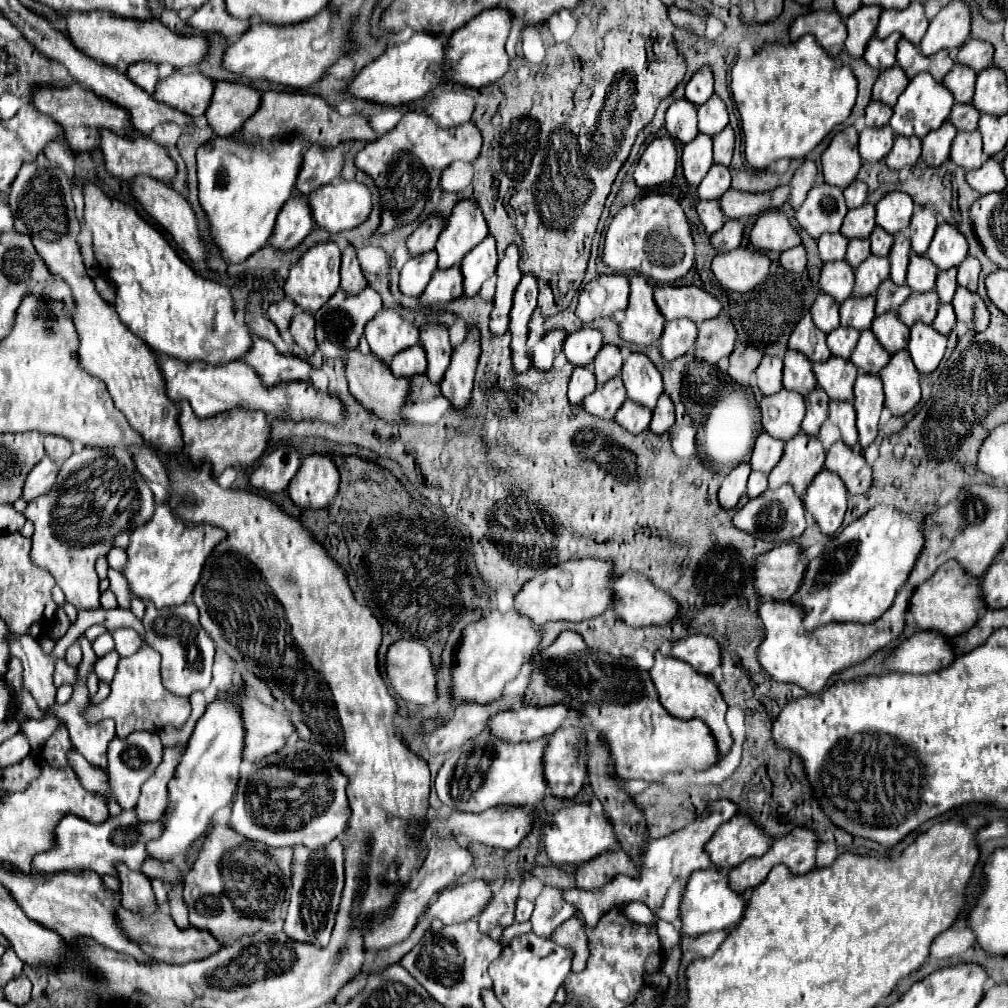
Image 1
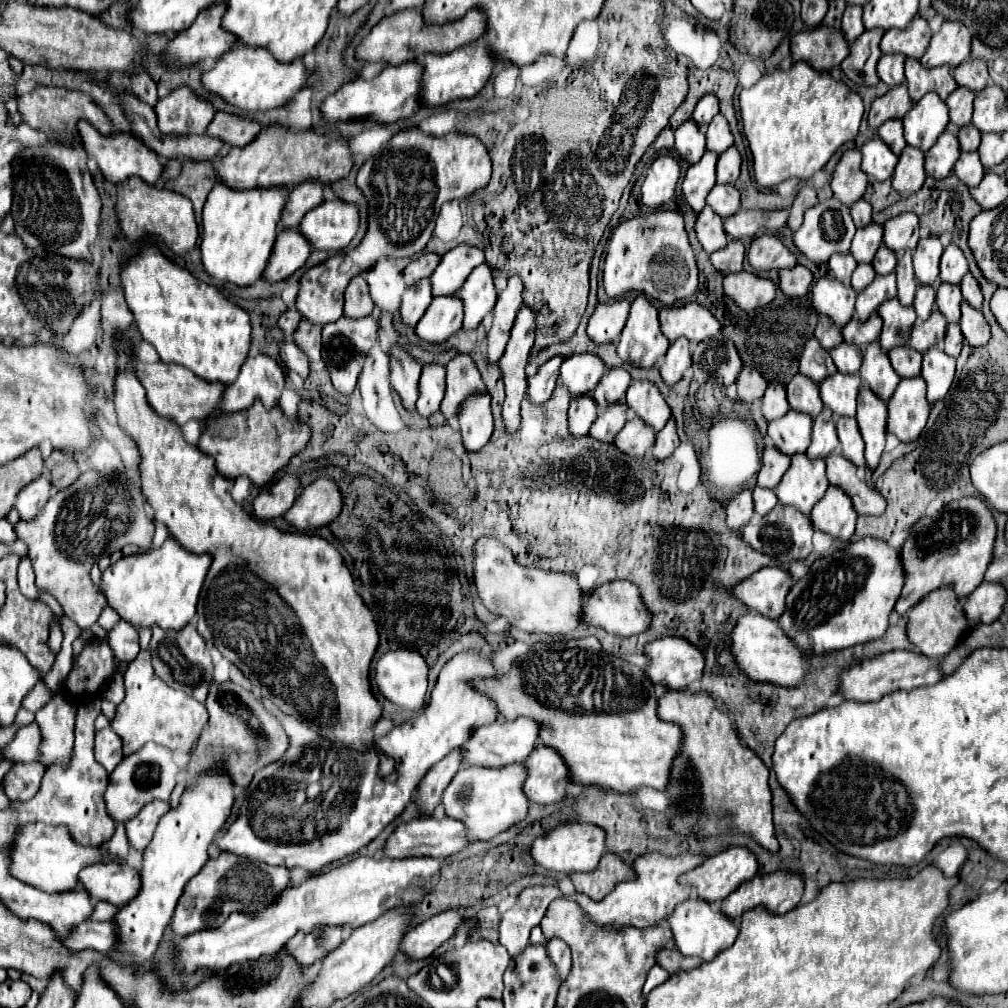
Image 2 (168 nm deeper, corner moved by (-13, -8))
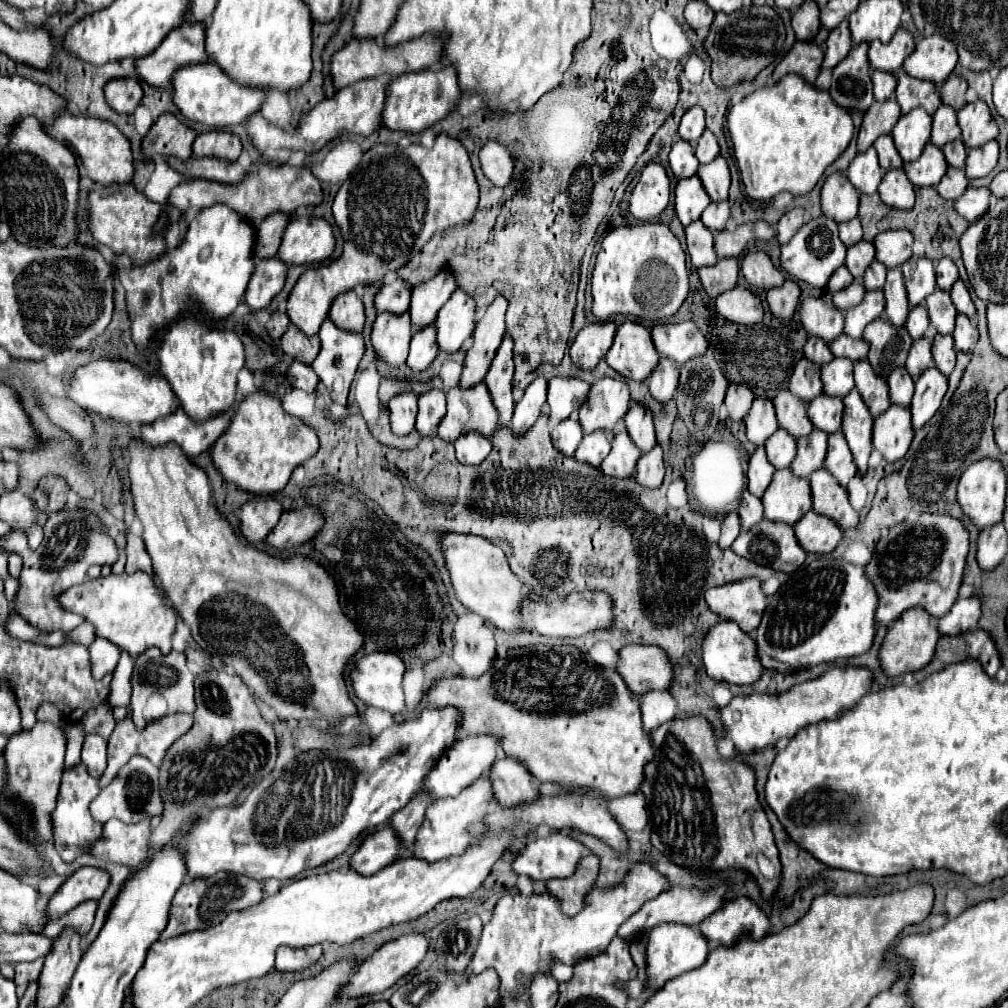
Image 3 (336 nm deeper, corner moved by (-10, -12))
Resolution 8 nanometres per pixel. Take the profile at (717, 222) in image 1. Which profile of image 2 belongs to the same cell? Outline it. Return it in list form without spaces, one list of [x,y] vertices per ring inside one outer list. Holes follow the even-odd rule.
[[[710,207],[702,209],[702,213],[696,219],[694,229],[696,229],[696,237],[698,237],[700,245],[704,247],[704,251],[708,255],[726,247],[726,243],[728,243],[728,237],[722,229],[722,219]]]

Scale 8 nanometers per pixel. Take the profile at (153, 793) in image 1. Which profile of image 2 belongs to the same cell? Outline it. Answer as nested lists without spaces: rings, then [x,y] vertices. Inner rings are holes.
[[[152,801],[152,803],[144,805],[144,809],[138,815],[134,815],[130,821],[126,821],[124,827],[126,827],[126,837],[128,837],[130,847],[142,853],[146,849],[146,845],[152,841],[152,835],[156,831],[160,817],[168,811],[170,811],[168,803]]]

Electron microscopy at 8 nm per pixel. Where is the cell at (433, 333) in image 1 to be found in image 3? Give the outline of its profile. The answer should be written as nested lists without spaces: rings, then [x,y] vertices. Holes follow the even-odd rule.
[[[485,383],[469,389],[455,385],[447,393],[447,413],[439,423],[439,437],[445,441],[455,441],[471,429],[479,429],[479,433],[491,437],[497,427],[497,417],[497,409]]]

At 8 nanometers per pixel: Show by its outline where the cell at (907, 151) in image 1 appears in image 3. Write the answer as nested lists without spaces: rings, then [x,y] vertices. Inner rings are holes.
[[[903,167],[889,169],[879,185],[881,199],[895,209],[911,209],[915,203],[915,185],[911,185]]]

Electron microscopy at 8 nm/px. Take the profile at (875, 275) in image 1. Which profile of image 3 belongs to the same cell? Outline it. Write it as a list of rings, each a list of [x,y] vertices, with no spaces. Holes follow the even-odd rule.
[[[867,291],[863,301],[851,309],[845,311],[845,333],[859,339],[863,335],[863,329],[867,323],[871,323],[875,317],[881,317],[885,309],[885,297],[883,291]]]

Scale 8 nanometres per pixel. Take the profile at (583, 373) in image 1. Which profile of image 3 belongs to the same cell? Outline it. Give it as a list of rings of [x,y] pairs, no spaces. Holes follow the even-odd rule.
[[[577,415],[567,417],[561,425],[557,425],[557,427],[551,431],[553,445],[555,445],[561,453],[565,453],[565,455],[573,455],[573,453],[575,453],[581,437],[583,437],[583,427],[579,425]]]

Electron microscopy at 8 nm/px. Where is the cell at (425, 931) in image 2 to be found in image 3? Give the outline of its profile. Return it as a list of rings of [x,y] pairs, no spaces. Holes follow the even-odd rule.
[[[407,933],[407,935],[401,935],[395,941],[385,943],[381,949],[377,949],[371,957],[367,957],[359,965],[351,985],[347,985],[347,989],[343,989],[341,997],[343,995],[347,995],[347,997],[361,997],[361,995],[373,995],[373,993],[381,993],[381,991],[389,989],[401,977],[411,973],[425,959],[427,951],[429,951],[429,937],[425,937],[421,933]]]

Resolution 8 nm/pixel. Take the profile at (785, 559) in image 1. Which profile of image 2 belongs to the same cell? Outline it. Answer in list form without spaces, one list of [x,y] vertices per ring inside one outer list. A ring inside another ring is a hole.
[[[764,567],[730,589],[732,597],[770,619],[778,619],[784,611],[784,599],[794,579],[780,567]]]

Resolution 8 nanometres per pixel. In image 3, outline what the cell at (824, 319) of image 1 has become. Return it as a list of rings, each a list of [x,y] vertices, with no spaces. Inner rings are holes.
[[[809,337],[809,341],[805,343],[805,357],[823,365],[823,363],[829,363],[833,359],[833,353],[829,349],[829,345],[821,339],[821,337]]]

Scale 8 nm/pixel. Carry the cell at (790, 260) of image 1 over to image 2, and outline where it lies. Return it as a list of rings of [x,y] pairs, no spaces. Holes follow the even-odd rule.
[[[796,265],[794,269],[782,269],[778,273],[778,287],[788,299],[796,299],[808,293],[810,283],[812,283],[812,273],[810,269]]]

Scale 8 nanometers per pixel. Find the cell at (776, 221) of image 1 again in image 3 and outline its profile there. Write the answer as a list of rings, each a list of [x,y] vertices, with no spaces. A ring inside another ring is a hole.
[[[749,251],[745,257],[743,257],[743,263],[741,263],[741,273],[745,275],[747,283],[757,287],[757,289],[771,289],[771,287],[779,287],[783,285],[785,281],[785,275],[783,271],[779,271],[771,257],[765,253],[765,251]]]

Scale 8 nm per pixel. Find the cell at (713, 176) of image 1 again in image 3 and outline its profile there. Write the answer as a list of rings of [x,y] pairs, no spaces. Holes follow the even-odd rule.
[[[713,201],[709,203],[709,207],[703,211],[701,219],[703,223],[711,229],[711,231],[721,231],[725,229],[725,223],[731,215],[731,209],[729,209],[729,201]]]

